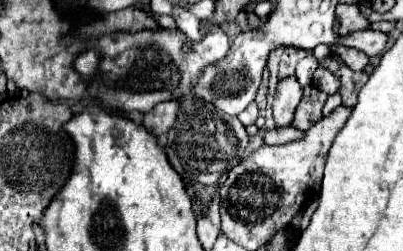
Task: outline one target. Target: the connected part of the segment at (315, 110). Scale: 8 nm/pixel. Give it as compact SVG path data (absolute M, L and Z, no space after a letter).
M306 85L304 97L302 97L302 101L294 113L294 119L292 119L292 127L306 131L306 129L310 129L310 125L320 121L326 97L328 95L324 91L320 91L316 85Z

